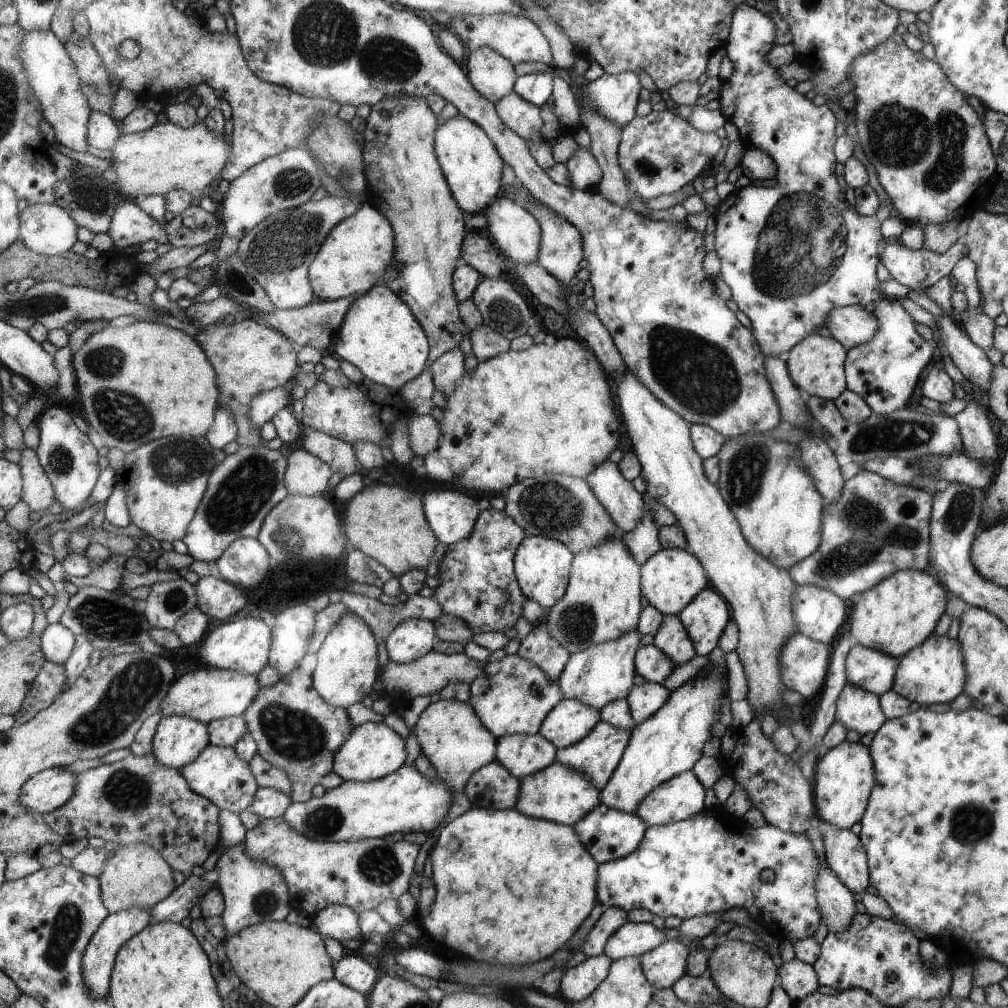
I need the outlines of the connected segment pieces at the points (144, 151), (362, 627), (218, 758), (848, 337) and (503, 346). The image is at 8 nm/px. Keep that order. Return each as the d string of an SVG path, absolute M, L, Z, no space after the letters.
M204 120L194 127L183 128L175 123L156 124L146 131L125 133L115 143L112 150L112 168L108 169L109 178L117 184L123 198L135 200L149 195L166 195L175 189L188 190L193 196L205 192L215 178L222 176L222 170L228 163L232 146L227 146L222 133L209 130Z
M353 612L325 639L319 652L316 652L317 665L312 677L317 690L329 704L349 708L371 694L375 682L381 678L377 644L369 625Z
M210 742L195 762L182 768L182 773L193 792L212 800L221 810L237 814L252 806L261 788L250 762L242 759L234 746L220 747Z
M849 305L832 309L823 326L848 350L873 339L878 320L871 310L867 312L861 305Z
M481 324L473 330L468 330L467 333L472 348L471 353L475 355L479 363L509 349L508 344L510 341L497 334L487 325Z

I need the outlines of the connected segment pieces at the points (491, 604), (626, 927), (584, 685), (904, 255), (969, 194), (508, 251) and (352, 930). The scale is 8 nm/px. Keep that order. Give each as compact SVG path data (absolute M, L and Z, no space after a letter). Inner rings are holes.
M489 506L477 515L472 530L464 539L447 546L437 574L439 584L433 596L441 603L445 613L465 620L472 634L487 631L503 633L508 631L515 624L515 620L521 616L525 598L519 592L520 586L517 586L517 582L515 582L516 576L513 576L513 552L524 537L524 529L508 513Z
M626 920L608 936L602 953L613 961L631 955L637 957L663 943L664 939L663 928L656 928L651 921L632 923Z
M636 628L619 639L607 643L599 643L593 647L584 648L568 656L568 662L561 671L557 684L565 699L581 701L594 709L600 710L612 701L625 699L633 686L633 654L638 650Z
M885 240L881 262L891 278L909 290L924 290L952 271L957 260L967 254L964 244L953 243L945 252L936 253L927 249L909 250L900 242Z
M893 34L884 40L884 43L877 45L872 51L858 56L853 60L851 68L848 70L848 79L852 82L853 88L850 90L855 98L854 106L851 113L854 115L852 126L854 127L855 136L860 150L865 158L871 163L875 169L877 180L889 197L890 203L898 210L901 215L901 221L905 224L939 224L951 220L955 217L971 217L973 212L982 210L983 206L989 202L996 185L1000 182L1000 178L995 172L995 158L991 154L987 136L983 132L983 124L977 118L977 114L973 112L973 108L965 102L961 91L952 84L943 69L935 60L925 59L921 51L911 50L905 43L902 35Z
M503 197L493 199L490 206L482 214L487 219L487 228L495 246L502 251L506 260L509 260L512 264L523 263L528 265L536 263L541 231L538 222L531 214L511 200Z
M327 905L314 918L311 918L311 923L312 928L324 937L337 939L339 942L364 939L360 927L360 914L345 905Z

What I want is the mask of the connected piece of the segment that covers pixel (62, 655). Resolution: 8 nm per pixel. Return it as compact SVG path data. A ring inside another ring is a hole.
M60 623L50 624L42 632L42 648L47 661L63 665L76 647L76 634Z

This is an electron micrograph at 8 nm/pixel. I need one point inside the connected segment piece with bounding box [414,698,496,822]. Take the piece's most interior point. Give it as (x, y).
(452, 737)

